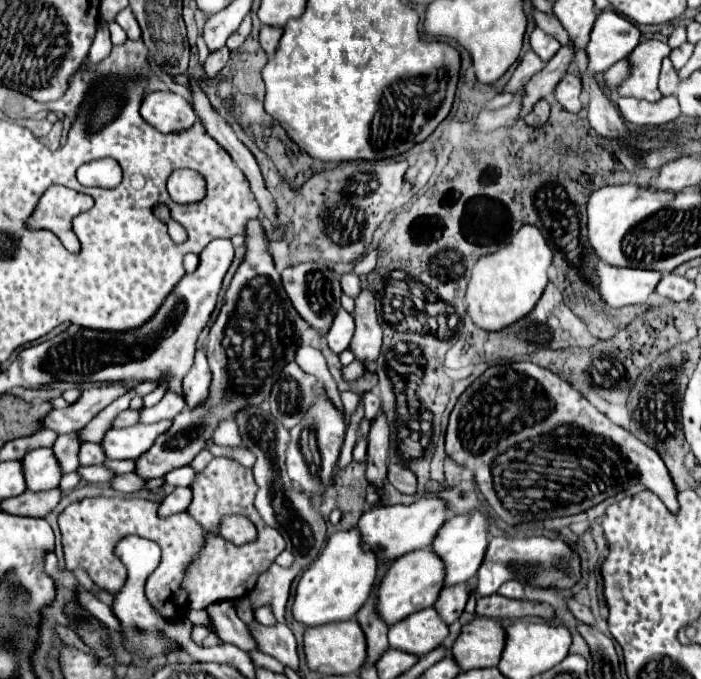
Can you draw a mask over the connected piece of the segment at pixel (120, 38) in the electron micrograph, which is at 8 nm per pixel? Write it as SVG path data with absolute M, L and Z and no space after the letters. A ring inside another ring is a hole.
M111 22L111 24L108 24L108 28L113 45L123 44L127 40L125 31L116 22Z

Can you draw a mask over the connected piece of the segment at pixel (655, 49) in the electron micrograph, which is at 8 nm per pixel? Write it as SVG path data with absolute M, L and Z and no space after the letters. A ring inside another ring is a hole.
M647 40L639 44L629 56L633 68L629 80L625 80L625 84L621 84L621 88L617 90L619 96L633 96L647 102L659 102L663 94L657 88L657 78L661 60L669 56L669 52L671 48L659 40Z

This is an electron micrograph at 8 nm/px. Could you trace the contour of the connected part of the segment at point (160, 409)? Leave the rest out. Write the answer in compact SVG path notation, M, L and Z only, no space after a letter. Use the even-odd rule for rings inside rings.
M167 392L157 406L153 406L153 408L141 408L141 412L139 412L139 422L141 422L141 424L153 424L153 422L159 422L159 420L163 420L163 418L173 418L173 416L177 416L183 408L185 408L183 394Z

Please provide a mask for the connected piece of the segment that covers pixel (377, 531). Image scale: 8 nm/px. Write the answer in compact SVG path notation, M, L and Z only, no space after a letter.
M419 498L409 506L375 506L359 518L357 528L361 532L361 546L365 552L373 552L379 560L389 560L391 564L407 552L429 548L437 530L445 522L445 512L445 502L437 498Z

